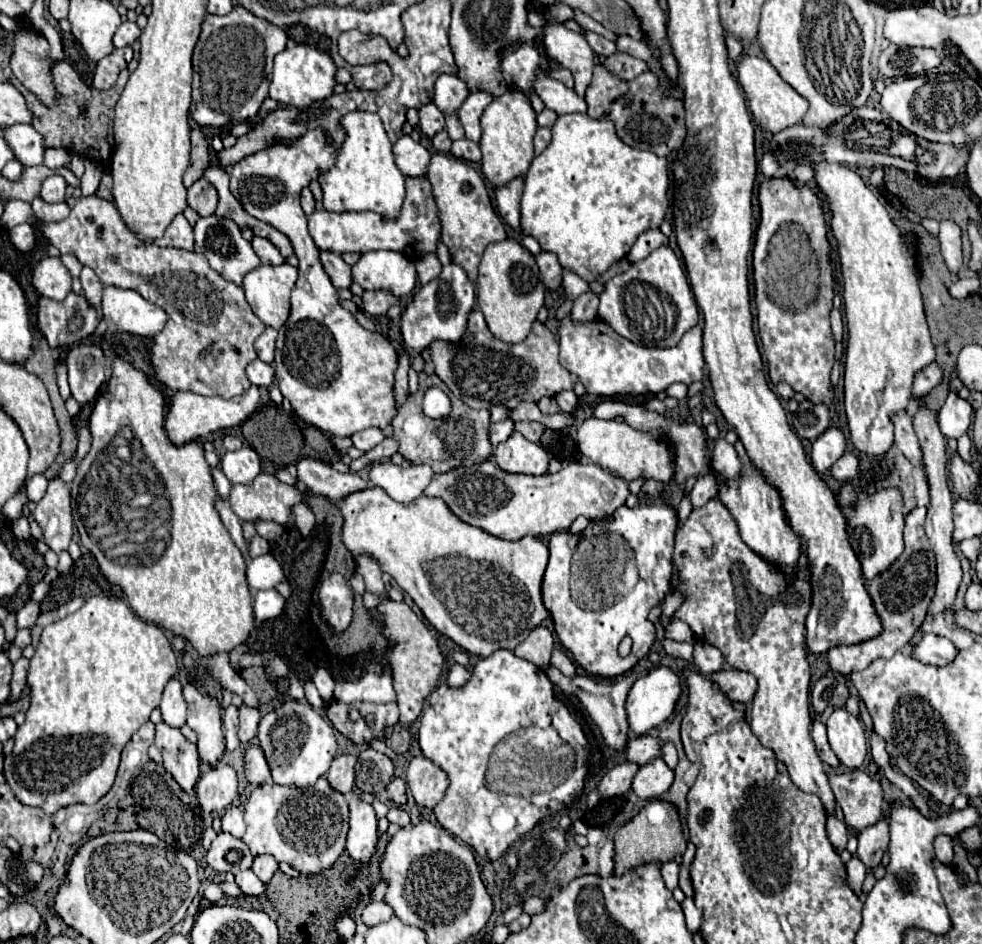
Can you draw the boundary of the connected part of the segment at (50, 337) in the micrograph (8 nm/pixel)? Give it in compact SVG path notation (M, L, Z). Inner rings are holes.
M71 291L65 301L53 301L49 297L39 299L37 325L51 349L69 347L89 337L97 323L97 311L83 295Z

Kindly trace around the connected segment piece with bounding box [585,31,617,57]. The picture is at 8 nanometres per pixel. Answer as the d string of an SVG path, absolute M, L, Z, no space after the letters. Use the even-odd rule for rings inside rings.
M587 31L585 33L585 39L587 39L587 43L591 45L591 49L597 53L597 55L613 55L615 51L617 51L617 47L615 47L615 43L613 41L609 41L609 39L603 39L601 35L595 35L593 31Z

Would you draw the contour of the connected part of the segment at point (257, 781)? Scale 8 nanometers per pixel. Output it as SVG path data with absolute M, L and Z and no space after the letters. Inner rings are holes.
M251 745L245 753L245 777L253 785L263 785L265 781L271 779L269 765L267 765L263 749L259 745Z

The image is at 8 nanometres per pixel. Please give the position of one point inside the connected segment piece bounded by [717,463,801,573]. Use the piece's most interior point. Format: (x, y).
(757, 507)

